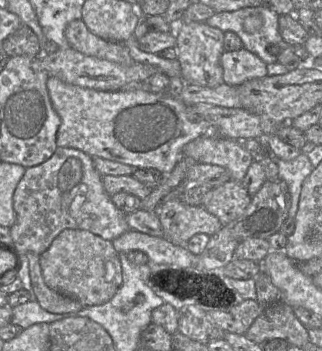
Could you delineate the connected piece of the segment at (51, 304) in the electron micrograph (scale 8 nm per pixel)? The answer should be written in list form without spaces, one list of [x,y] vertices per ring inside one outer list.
[[[34,252],[26,253],[29,261],[30,281],[39,305],[53,314],[78,312],[84,306],[77,300],[64,296],[51,289],[44,281],[40,256]]]

